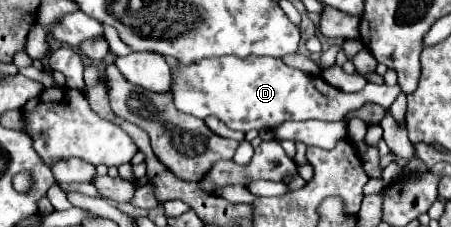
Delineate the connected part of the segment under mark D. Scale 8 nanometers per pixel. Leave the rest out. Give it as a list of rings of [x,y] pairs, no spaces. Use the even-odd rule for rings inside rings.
[[[207,57],[197,63],[183,65],[181,61],[177,67],[171,69],[171,93],[173,93],[173,103],[181,113],[193,115],[197,119],[205,119],[209,115],[215,115],[219,121],[223,121],[229,129],[247,133],[247,131],[259,131],[259,129],[275,129],[285,121],[307,121],[307,119],[321,119],[321,121],[341,121],[347,111],[359,109],[365,103],[375,103],[385,109],[391,107],[395,97],[401,93],[399,85],[387,87],[387,85],[373,85],[367,83],[359,93],[345,93],[339,91],[331,85],[325,83],[325,91],[315,85],[315,79],[305,75],[299,69],[287,67],[281,59],[275,57]]]

